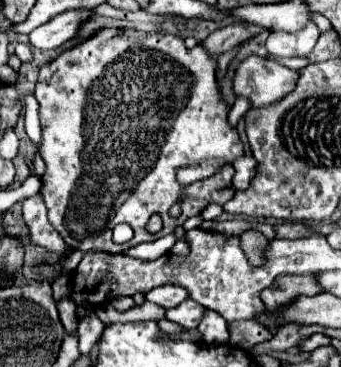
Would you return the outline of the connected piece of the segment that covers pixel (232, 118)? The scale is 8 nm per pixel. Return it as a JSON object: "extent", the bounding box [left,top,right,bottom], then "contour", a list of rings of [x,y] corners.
{"extent":[228,99,248,127],"contour":[[[238,99],[236,103],[234,103],[234,107],[230,109],[230,115],[228,115],[228,123],[232,125],[232,127],[236,127],[238,125],[238,121],[246,115],[246,111],[248,111],[248,99]]]}

